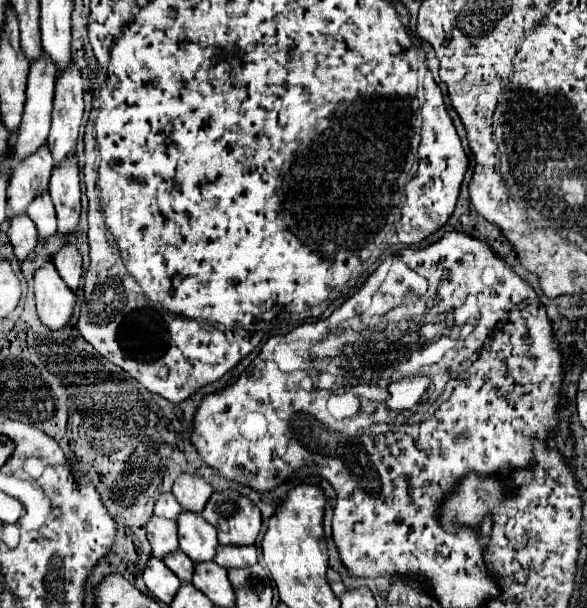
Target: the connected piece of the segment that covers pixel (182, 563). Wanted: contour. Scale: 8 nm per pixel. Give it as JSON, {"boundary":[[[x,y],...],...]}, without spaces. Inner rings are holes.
{"boundary":[[[176,550],[176,552],[172,552],[172,556],[164,556],[162,562],[164,562],[182,582],[190,582],[190,580],[192,580],[194,562],[188,560],[188,556],[184,556],[184,552]]]}

